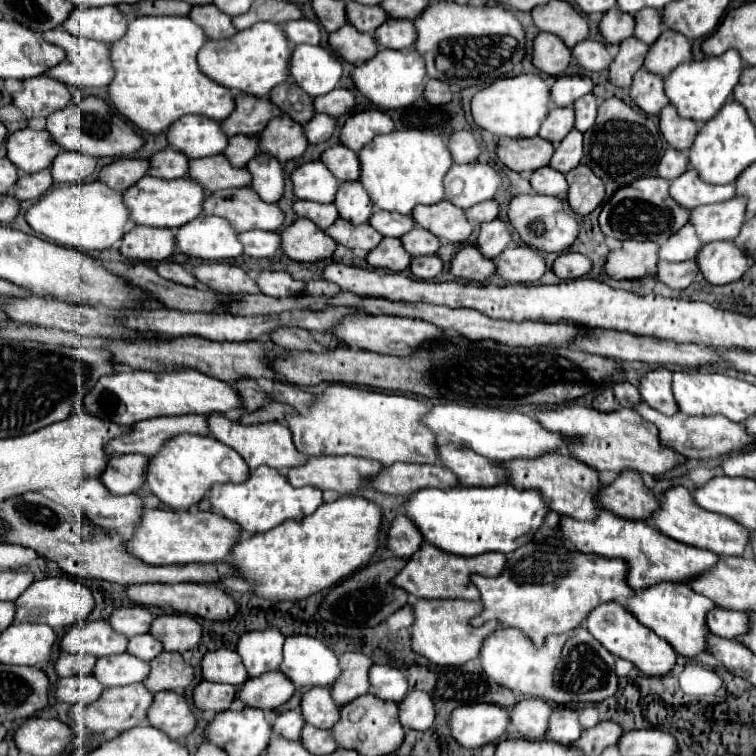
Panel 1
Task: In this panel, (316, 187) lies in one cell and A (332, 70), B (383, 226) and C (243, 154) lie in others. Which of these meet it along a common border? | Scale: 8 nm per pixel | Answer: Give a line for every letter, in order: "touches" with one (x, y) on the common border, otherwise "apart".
A: apart
B: apart
C: apart

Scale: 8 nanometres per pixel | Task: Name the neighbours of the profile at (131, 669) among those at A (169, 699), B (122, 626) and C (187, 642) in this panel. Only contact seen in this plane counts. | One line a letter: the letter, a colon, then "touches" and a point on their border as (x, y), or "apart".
A: apart
B: apart
C: apart

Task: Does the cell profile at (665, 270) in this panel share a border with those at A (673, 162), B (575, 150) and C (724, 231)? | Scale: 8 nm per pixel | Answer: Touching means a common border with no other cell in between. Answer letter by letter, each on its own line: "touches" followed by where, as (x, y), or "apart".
A: apart
B: apart
C: apart

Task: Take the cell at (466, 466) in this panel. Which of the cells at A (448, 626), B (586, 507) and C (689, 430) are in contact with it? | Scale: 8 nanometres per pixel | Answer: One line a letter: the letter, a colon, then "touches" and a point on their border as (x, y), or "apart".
A: apart
B: touches (503, 469)
C: apart

